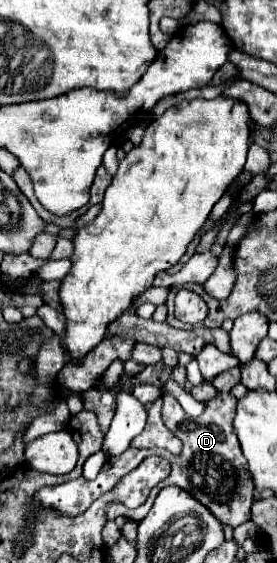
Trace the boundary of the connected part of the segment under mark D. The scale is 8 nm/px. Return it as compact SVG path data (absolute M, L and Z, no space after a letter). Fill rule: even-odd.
M170 393L162 395L162 419L166 427L172 427L174 435L182 441L180 455L164 455L172 463L172 475L164 485L184 489L204 507L208 507L222 525L230 527L250 521L250 507L254 501L252 475L230 423L230 419L234 419L234 403L236 399L230 393L218 393L216 399L206 403L206 411L194 419L182 411L180 403Z

